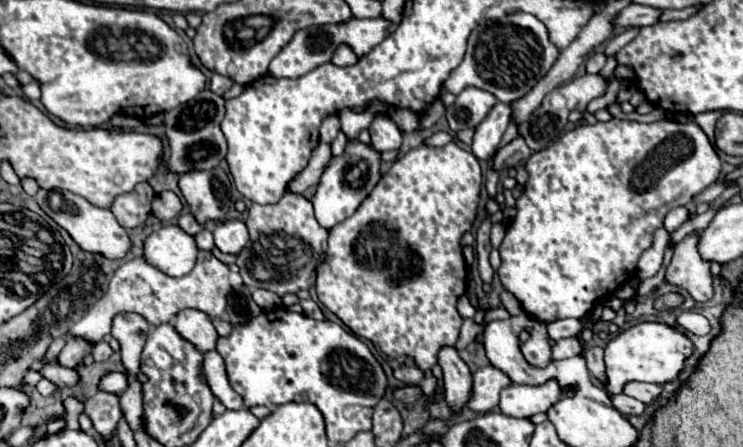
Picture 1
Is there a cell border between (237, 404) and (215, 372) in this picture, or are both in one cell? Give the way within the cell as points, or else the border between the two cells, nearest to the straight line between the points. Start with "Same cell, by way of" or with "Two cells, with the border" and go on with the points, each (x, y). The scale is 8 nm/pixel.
Same cell, by way of (231, 404)

